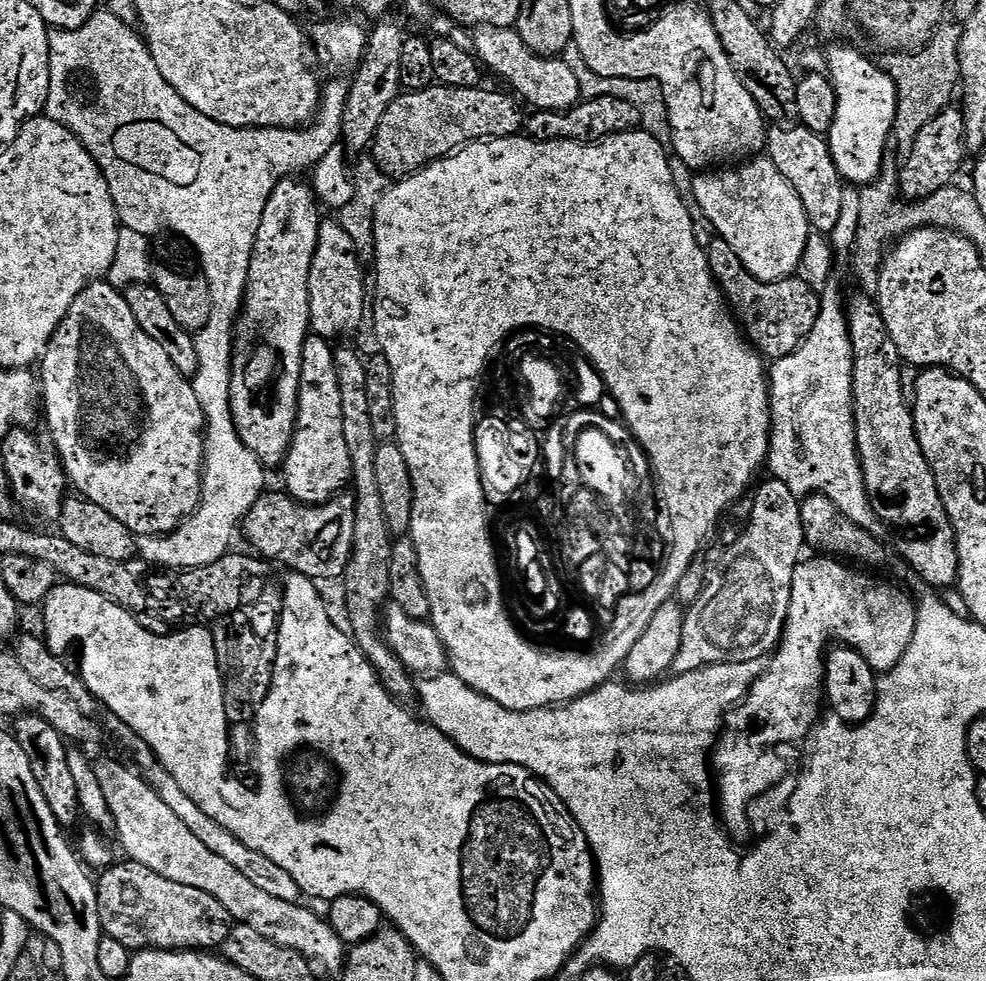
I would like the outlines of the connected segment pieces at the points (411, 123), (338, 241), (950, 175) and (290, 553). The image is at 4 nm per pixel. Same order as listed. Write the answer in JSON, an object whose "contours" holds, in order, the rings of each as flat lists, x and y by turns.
{"contours":[[[435,86,417,92,405,91,382,114,370,155,389,178,403,178,433,164,444,156,459,152,466,144,491,140,497,136,515,136,525,127,525,113,520,113,517,97,504,92,479,88]],[[325,219,320,226,320,237,310,262,308,298,310,314,308,322,315,335,335,341,335,336,352,332,366,320,366,288,362,263,355,256,354,243,335,219]],[[949,106,943,108,938,115,930,118,930,122,926,122,926,126,922,126,922,130,918,130,918,134,914,138,912,144,907,145,906,152,908,157,898,168,899,179,902,181,902,192,909,201,917,201,934,194,939,188,951,185,959,174,960,167,964,164,964,144,968,140,966,134,966,122,964,121,964,113,959,107]],[[345,490,324,504,299,504,283,491,270,492,261,495,242,521,242,536,244,532,253,548,249,549,257,557,285,564,289,573,305,576,313,582,339,581,352,556,355,496]]]}

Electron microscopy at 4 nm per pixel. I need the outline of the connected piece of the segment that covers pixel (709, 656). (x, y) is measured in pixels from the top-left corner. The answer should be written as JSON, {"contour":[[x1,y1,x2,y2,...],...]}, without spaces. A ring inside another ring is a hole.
{"contour":[[768,478,758,488,752,500,752,517,748,520,748,529,716,561,708,564,704,589,694,603,687,605,682,626,682,650,678,650,678,658,672,664,673,673,693,672,715,664,763,661,779,645,784,635,794,570,802,560,800,551,806,548,800,500,790,490,790,486,786,486,786,482,775,478]]}

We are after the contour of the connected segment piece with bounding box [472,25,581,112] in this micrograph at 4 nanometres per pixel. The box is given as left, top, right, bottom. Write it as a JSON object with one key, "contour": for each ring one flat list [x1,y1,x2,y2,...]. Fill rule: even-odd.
{"contour":[[479,25,473,31,474,49,477,59,488,69,488,67,498,74,504,81,508,82,512,88,511,91,517,97,523,98,532,106,535,111,540,110,562,110,570,109,581,99,578,78,571,73,570,66,565,64,561,57,538,56,525,45,516,30,511,28,490,27,488,25]]}

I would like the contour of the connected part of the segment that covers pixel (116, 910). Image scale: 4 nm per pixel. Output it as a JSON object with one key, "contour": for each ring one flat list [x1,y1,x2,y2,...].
{"contour":[[131,862,113,863,111,868,105,868,99,873,98,879,95,881,96,897,98,898,98,914,100,915,100,927,103,935,114,938,114,942,122,942,122,946,126,946,128,951,135,954,138,952,182,952,185,950,216,950,219,949,230,934,230,930,234,927,232,915,226,910,226,906,222,906,222,902,218,902,218,898,210,898,210,894,206,894,203,890,194,890,194,886,182,886,178,882,170,882,170,878,162,878,162,874,154,874,154,870,150,870,141,864,133,864]]}

